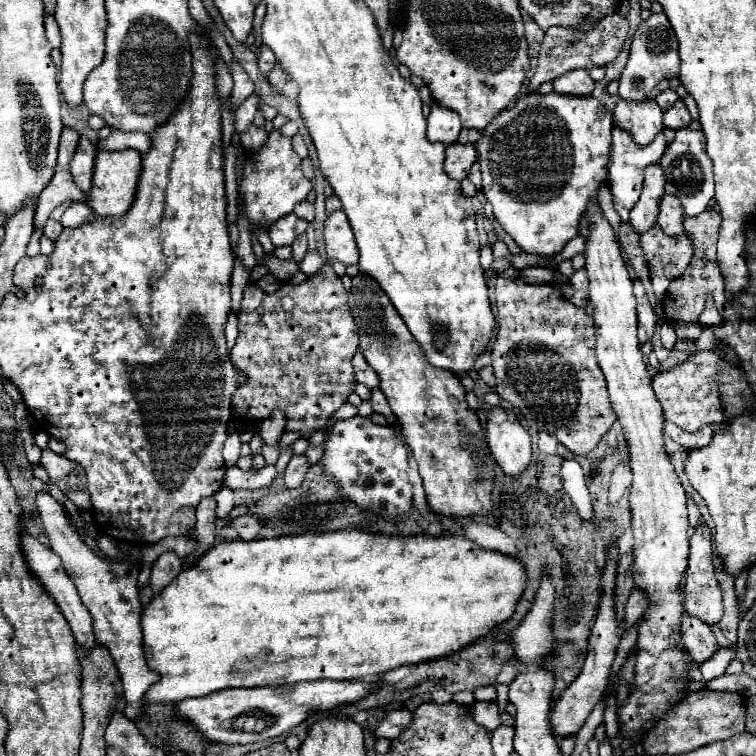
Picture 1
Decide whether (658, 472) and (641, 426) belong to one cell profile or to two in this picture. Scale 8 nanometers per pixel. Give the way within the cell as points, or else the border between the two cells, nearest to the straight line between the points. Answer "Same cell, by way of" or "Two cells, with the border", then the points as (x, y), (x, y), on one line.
Same cell, by way of (648, 449)

